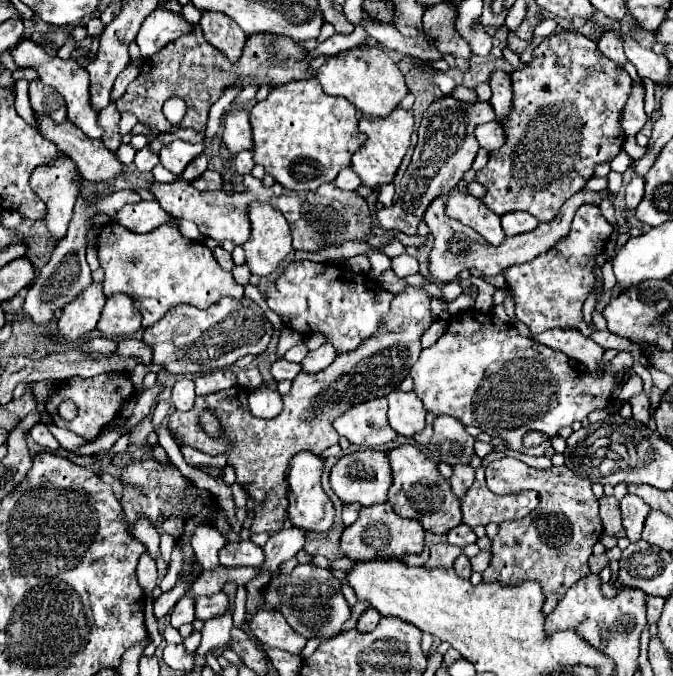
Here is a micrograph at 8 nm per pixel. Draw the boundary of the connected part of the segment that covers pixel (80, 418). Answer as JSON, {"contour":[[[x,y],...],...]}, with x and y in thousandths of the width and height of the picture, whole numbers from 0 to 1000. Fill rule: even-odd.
{"contour":[[[152,553],[152,556],[140,556],[140,559],[119,559],[119,556],[110,556],[104,562],[98,562],[98,574],[89,577],[83,586],[77,586],[68,598],[68,607],[74,609],[77,621],[83,630],[89,633],[98,633],[98,636],[107,636],[110,642],[128,648],[128,651],[137,651],[149,642],[149,636],[178,609],[178,601],[181,595],[199,583],[199,571],[193,565],[193,553]],[[95,592],[107,592],[116,604],[116,612],[110,621],[95,621],[89,612],[86,612],[86,601],[95,595]]]}

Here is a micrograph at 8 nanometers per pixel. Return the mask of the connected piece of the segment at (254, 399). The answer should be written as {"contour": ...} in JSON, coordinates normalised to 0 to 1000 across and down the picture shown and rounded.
{"contour":[[[389,568],[371,583],[368,598],[374,612],[383,612],[383,618],[407,618],[419,607],[419,583],[404,577],[398,568]]]}

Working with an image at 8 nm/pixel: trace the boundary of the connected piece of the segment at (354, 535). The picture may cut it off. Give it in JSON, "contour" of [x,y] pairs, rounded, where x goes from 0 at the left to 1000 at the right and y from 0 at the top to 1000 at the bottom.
{"contour":[[[577,743],[547,749],[535,754],[532,769],[511,781],[508,796],[505,796],[505,814],[511,822],[523,828],[577,828],[577,825],[591,825],[597,820],[624,820],[630,811],[630,781],[621,769],[606,769],[591,763]]]}

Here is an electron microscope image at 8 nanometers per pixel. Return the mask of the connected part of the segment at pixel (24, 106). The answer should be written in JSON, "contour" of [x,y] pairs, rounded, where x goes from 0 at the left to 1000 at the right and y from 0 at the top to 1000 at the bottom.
{"contour":[[[27,118],[24,121],[24,163],[27,169],[42,180],[48,183],[51,189],[55,189],[56,183],[48,163],[45,163],[45,148],[42,148],[42,121],[39,118]]]}

